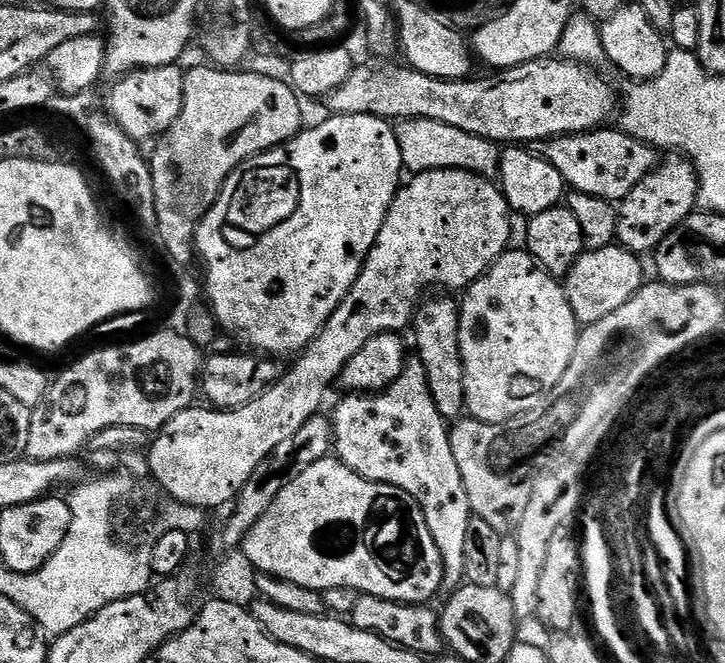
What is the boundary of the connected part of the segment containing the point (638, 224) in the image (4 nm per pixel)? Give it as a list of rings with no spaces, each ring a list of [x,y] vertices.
[[[668,154],[659,161],[652,171],[619,201],[618,230],[616,238],[621,248],[629,248],[634,253],[655,253],[656,247],[670,233],[692,215],[700,199],[700,176],[692,161],[683,154]]]

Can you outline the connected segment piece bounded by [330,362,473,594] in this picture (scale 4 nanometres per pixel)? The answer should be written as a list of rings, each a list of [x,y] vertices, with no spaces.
[[[419,362],[405,363],[400,377],[386,391],[372,395],[348,394],[343,398],[345,400],[337,406],[336,413],[331,413],[330,416],[335,455],[362,478],[379,484],[398,486],[418,502],[426,518],[426,526],[430,526],[430,534],[434,534],[438,554],[442,554],[443,591],[448,594],[455,592],[465,583],[466,530],[470,527],[473,514],[470,498],[466,498],[466,486],[462,486],[462,474],[458,474],[458,462],[454,462],[448,437],[449,425],[442,418],[442,414],[438,414],[434,398],[430,398],[426,370]]]

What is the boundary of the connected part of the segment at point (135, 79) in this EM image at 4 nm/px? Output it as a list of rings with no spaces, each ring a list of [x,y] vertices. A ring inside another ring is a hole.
[[[179,63],[162,65],[157,68],[140,68],[123,75],[108,92],[108,116],[115,121],[132,140],[144,142],[153,136],[159,138],[182,114],[184,101],[185,69]]]

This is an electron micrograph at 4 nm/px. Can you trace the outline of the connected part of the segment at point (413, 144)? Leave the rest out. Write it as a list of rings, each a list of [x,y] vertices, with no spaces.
[[[406,120],[397,123],[395,129],[402,162],[409,173],[427,172],[434,168],[460,168],[464,172],[491,177],[497,171],[497,149],[480,136],[471,136],[454,126],[433,120]]]

